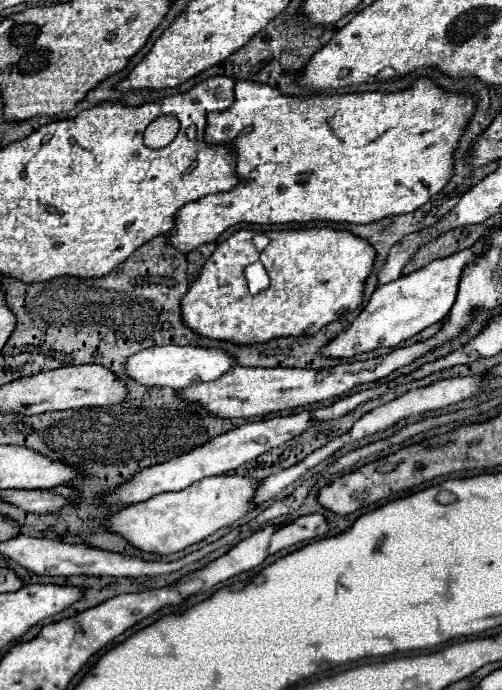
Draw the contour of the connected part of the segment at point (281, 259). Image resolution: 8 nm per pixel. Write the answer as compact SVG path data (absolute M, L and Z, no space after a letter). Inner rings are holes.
M334 227L270 231L270 245L262 251L256 249L252 239L252 229L240 229L232 233L224 243L216 247L212 257L204 263L198 281L184 295L182 319L198 335L232 343L264 343L274 337L314 335L324 325L336 321L340 315L354 311L358 309L358 305L362 305L366 279L372 273L376 259L376 251L372 249L372 245L368 245L368 241L360 241L354 233ZM256 261L260 261L266 267L270 275L270 287L260 291L258 295L250 295L248 281L244 281L244 269Z

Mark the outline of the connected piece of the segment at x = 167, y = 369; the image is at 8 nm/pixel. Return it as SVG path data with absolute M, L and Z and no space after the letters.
M160 345L160 347L150 347L144 349L136 355L132 355L126 361L126 373L136 379L138 383L152 387L172 387L172 389L186 389L188 385L196 385L202 381L216 381L224 373L236 367L236 359L228 355L222 349L214 347L194 347L194 345Z

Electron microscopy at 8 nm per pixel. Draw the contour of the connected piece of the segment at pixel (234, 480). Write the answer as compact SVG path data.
M242 475L206 477L178 493L160 493L156 497L150 497L148 501L122 507L116 515L110 517L108 527L126 537L142 551L170 555L206 539L218 529L230 527L232 523L254 511L254 493L258 487L260 481L252 481L252 477Z

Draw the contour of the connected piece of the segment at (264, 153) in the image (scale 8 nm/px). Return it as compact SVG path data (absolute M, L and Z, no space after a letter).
M418 77L408 89L394 93L356 91L308 97L284 95L270 85L236 81L234 95L230 109L208 115L206 141L236 147L240 183L228 193L206 195L178 211L170 243L180 251L192 251L210 243L236 223L374 223L384 217L412 213L450 183L454 153L478 105L476 95L452 93L428 77Z

